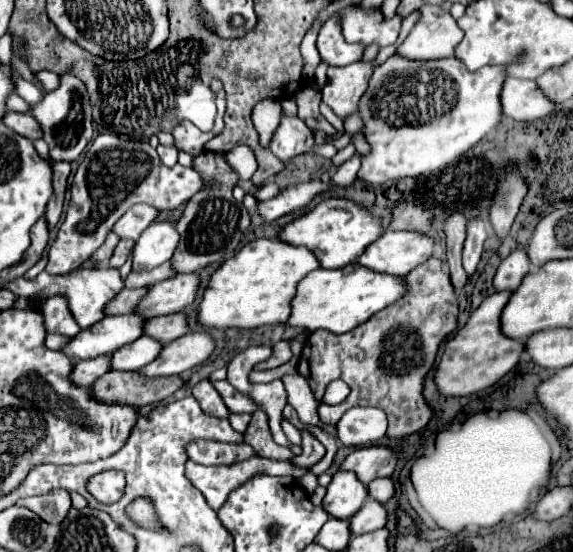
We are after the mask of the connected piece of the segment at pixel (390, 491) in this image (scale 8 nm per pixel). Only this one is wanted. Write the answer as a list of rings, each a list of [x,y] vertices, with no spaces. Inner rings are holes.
[[[382,477],[382,479],[374,479],[368,483],[368,493],[372,499],[386,503],[390,497],[394,497],[394,481],[392,477]]]

